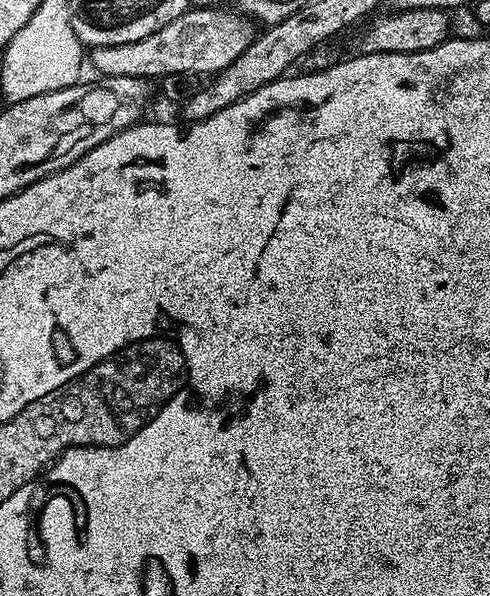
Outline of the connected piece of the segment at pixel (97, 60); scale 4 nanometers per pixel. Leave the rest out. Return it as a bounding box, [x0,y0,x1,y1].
[90,7,254,82]

